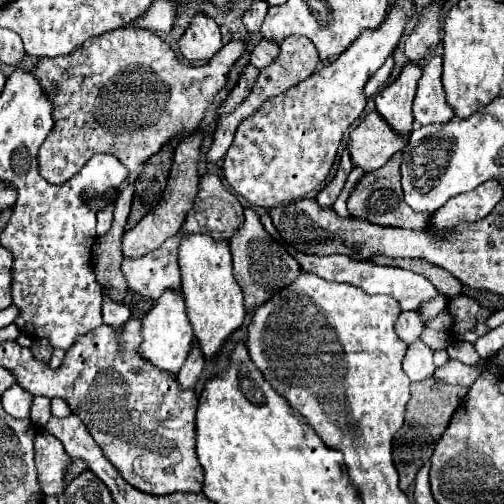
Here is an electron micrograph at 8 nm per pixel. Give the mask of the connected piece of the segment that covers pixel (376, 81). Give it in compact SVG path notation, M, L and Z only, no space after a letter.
M389 56L389 58L385 60L385 64L371 76L371 82L367 82L367 86L365 86L365 96L367 96L367 98L371 98L381 86L385 86L385 82L387 82L389 76L391 76L393 64L395 64L395 58Z

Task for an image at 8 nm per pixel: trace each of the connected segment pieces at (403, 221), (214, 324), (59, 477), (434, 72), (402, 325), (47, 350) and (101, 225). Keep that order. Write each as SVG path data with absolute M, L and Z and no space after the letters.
M397 152L385 166L381 166L375 172L365 174L357 186L353 188L353 192L349 194L347 200L347 210L353 218L361 218L367 220L371 224L379 224L379 226L389 226L389 228L409 228L409 230L423 230L427 226L427 220L431 216L419 216L415 212L411 212L411 208L407 208L405 200L403 200L403 190L401 190L401 152Z
M191 234L181 240L179 266L183 278L183 298L187 304L187 318L193 326L197 344L207 360L213 360L227 338L243 324L245 306L243 292L235 284L231 268L231 252L227 242L217 242L205 234Z
M41 430L35 436L35 462L39 468L39 484L45 496L57 496L65 490L65 470L69 464L69 456L63 450L63 444Z
M441 56L431 58L423 66L423 76L419 78L417 96L413 104L413 118L419 126L427 124L447 124L451 116L451 108L447 108L443 84L441 84Z
M401 312L397 322L395 322L395 332L401 340L405 340L407 344L411 344L411 340L417 340L423 332L423 324L417 318L417 312Z
M33 338L33 346L31 346L31 350L33 350L33 356L35 356L37 360L49 358L51 352L53 352L53 348L51 348L51 344L49 344L47 338Z
M107 202L107 206L103 206L99 212L97 212L97 236L103 236L109 232L111 228L111 220L113 220L113 204L115 202Z

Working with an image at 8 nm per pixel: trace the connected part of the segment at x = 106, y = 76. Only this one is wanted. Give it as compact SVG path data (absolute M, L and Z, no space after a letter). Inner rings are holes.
M125 26L125 28L111 30L111 32L103 34L103 36L97 36L95 40L83 44L83 48L79 48L79 50L77 50L75 54L71 54L71 56L39 58L37 66L35 66L31 72L33 72L35 78L39 80L43 92L47 92L49 100L53 102L53 122L55 122L51 134L45 138L45 142L43 142L41 148L39 148L39 174L41 174L47 182L51 182L51 184L65 184L69 178L73 178L73 176L85 166L85 162L87 162L93 154L113 154L129 172L135 172L143 162L147 162L153 154L157 154L171 138L175 138L175 136L185 136L185 134L197 130L197 126L199 126L199 122L201 122L201 118L203 118L203 114L205 114L205 108L209 106L209 102L213 100L213 96L225 86L225 82L227 82L227 72L231 70L233 62L243 54L243 50L245 50L245 42L235 40L235 42L225 44L225 46L219 50L219 54L215 54L215 58L211 58L211 62L207 62L207 64L203 64L203 66L187 66L187 64L181 64L181 62L177 60L173 48L171 48L169 44L165 44L157 34L153 34L153 32L149 32L149 30L137 30L137 28L133 28L133 26Z

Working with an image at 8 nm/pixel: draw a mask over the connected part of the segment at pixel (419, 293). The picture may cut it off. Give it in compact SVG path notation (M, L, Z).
M263 214L263 216L261 216L261 224L265 226L265 230L267 230L273 238L277 238L277 241L286 248L291 256L298 260L299 264L301 264L301 268L303 268L305 272L313 272L313 274L321 276L323 280L347 282L347 284L353 284L353 286L361 288L361 290L367 292L367 294L389 294L389 296L393 296L393 298L399 302L401 310L419 310L419 306L421 306L423 302L427 302L429 298L433 298L433 296L437 294L437 290L433 288L431 282L427 282L427 278L415 274L415 272L409 272L409 270L391 268L391 266L377 266L377 264L373 264L373 262L369 262L369 260L367 260L367 262L365 262L365 260L357 262L357 260L351 260L349 256L339 256L339 254L337 254L337 256L317 256L297 252L297 250L284 242L281 236L277 234L275 226L271 224L269 214Z

